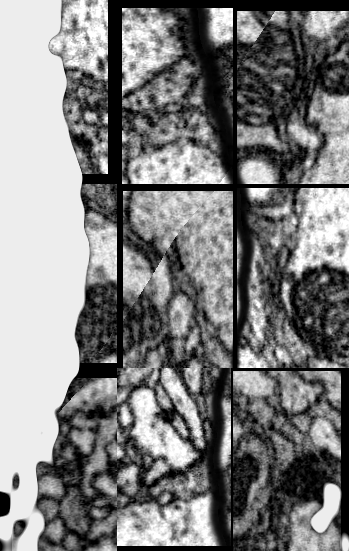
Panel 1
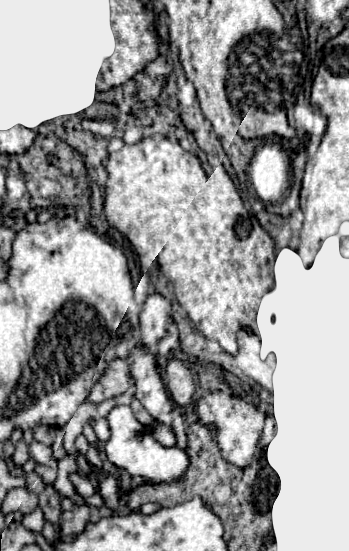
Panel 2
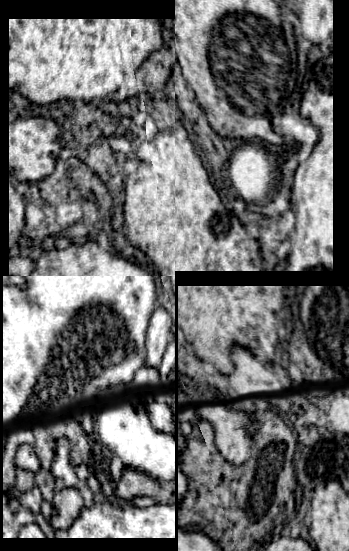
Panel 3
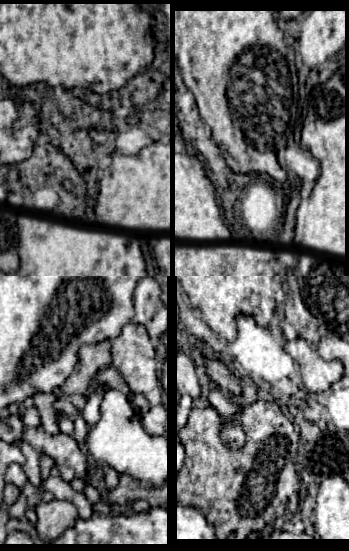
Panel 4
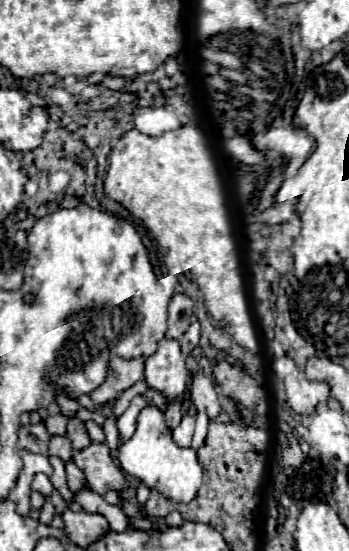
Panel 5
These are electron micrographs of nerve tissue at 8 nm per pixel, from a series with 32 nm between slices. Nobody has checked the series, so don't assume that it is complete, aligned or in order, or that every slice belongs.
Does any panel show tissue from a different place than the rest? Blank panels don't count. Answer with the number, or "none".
none

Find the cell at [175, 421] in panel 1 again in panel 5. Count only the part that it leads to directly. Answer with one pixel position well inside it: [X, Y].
[183, 435]

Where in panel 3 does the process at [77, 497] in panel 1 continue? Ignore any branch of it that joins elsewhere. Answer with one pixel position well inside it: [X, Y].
[46, 482]

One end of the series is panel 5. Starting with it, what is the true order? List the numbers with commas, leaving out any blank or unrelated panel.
5, 4, 3, 2, 1

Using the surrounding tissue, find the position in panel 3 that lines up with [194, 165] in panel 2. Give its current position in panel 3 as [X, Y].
[178, 135]

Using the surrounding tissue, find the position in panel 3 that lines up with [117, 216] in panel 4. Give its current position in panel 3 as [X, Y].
[142, 225]

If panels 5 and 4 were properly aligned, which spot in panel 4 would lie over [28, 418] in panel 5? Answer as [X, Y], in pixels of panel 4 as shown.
[6, 408]

